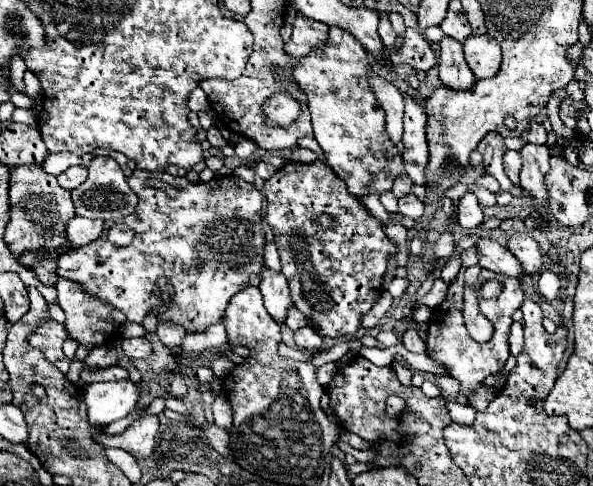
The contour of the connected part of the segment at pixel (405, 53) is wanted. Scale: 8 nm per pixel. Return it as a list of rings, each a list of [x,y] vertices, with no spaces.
[[[413,28],[405,30],[401,48],[391,52],[389,58],[395,64],[409,64],[415,70],[429,70],[429,68],[433,68],[437,64],[437,58],[435,58],[435,54],[431,50],[429,40],[425,40],[423,34],[419,34]]]

